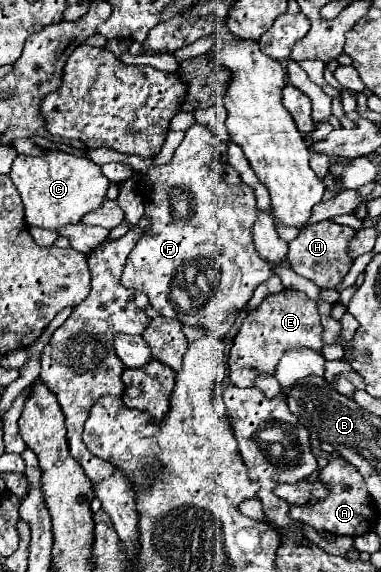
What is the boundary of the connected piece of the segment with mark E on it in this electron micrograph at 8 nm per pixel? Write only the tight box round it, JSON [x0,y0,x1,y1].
[228,291,322,387]

